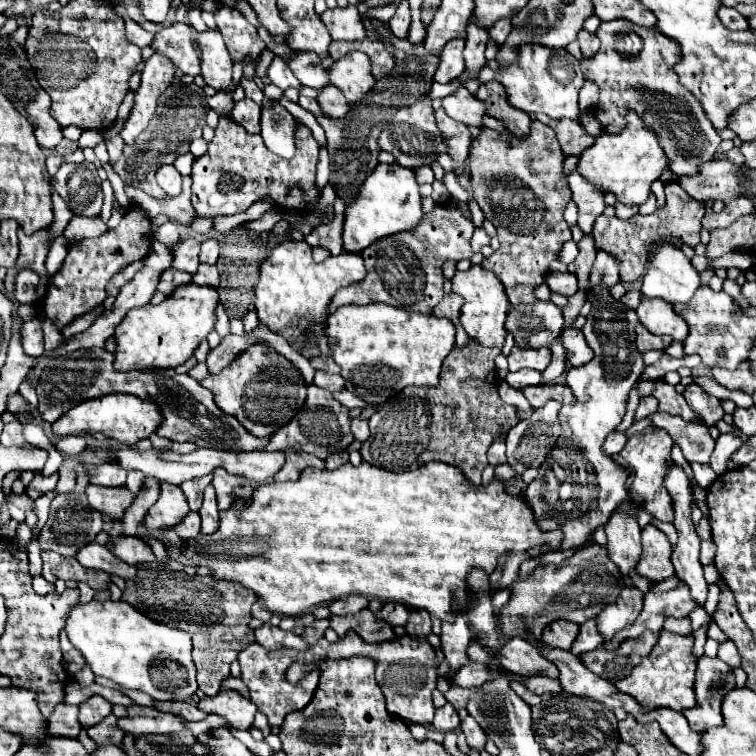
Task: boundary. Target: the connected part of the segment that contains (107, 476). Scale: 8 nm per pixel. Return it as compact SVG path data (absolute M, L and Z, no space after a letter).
M98 464L98 466L92 466L92 468L96 468L96 470L90 476L90 484L124 486L124 482L126 482L126 474L124 474L124 470L120 470L120 466L110 468L110 464Z

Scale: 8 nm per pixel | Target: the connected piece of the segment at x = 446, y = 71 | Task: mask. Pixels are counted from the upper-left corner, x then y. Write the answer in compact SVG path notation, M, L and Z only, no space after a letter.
M452 40L452 42L448 42L448 46L444 46L444 50L440 54L440 66L434 74L436 82L448 84L464 72L464 56L462 56L464 44L466 44L464 40Z

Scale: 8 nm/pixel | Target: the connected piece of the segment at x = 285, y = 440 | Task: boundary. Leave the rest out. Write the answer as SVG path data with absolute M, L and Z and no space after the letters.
M308 386L308 398L304 408L300 410L298 418L292 418L288 426L282 426L274 436L270 436L268 446L264 448L266 452L272 450L290 450L290 432L292 432L292 450L294 452L308 452L314 454L322 460L326 460L330 454L346 450L352 442L354 436L350 432L350 418L348 418L348 408L342 406L334 396L318 386Z

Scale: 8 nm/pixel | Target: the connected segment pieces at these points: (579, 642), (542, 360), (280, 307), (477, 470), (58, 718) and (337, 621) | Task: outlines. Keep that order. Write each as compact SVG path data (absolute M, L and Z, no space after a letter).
M596 616L594 618L590 618L590 620L586 620L584 624L582 624L582 628L580 628L580 634L578 634L578 638L576 638L576 642L574 642L574 646L572 646L572 654L582 654L582 652L590 652L590 650L596 650L602 642L604 642L604 638L602 638L602 634L598 634L600 630L596 628Z
M514 346L510 356L508 356L508 364L510 364L512 372L522 370L522 368L534 368L538 372L544 372L546 366L550 364L550 360L552 360L552 352L546 350L546 348L540 348L540 350L532 350L532 348L520 350L518 346Z
M286 240L278 244L260 266L254 310L260 324L268 326L276 334L282 334L292 348L302 352L304 358L332 358L328 338L322 332L330 316L328 306L338 288L360 282L364 276L366 268L360 254L342 252L338 256L330 256L322 264L316 264L312 260L312 248L306 242Z
M476 340L464 350L452 350L440 372L440 384L436 388L404 388L400 394L392 396L382 408L370 418L370 438L362 444L360 454L362 460L390 472L408 472L424 466L428 462L446 462L458 466L464 476L472 484L482 484L482 470L488 466L486 450L496 438L504 438L512 426L518 424L516 410L504 404L498 396L498 380L496 380L496 364L494 358L500 354L500 348L484 348Z
M70 704L56 706L54 714L48 720L48 730L52 736L76 738L78 732L82 730L82 726L78 722L78 706L70 706Z
M368 608L356 612L352 616L332 616L330 628L338 634L338 638L344 638L344 630L354 630L366 642L386 642L386 640L396 638L392 632L392 626L378 622L374 618L374 612Z

